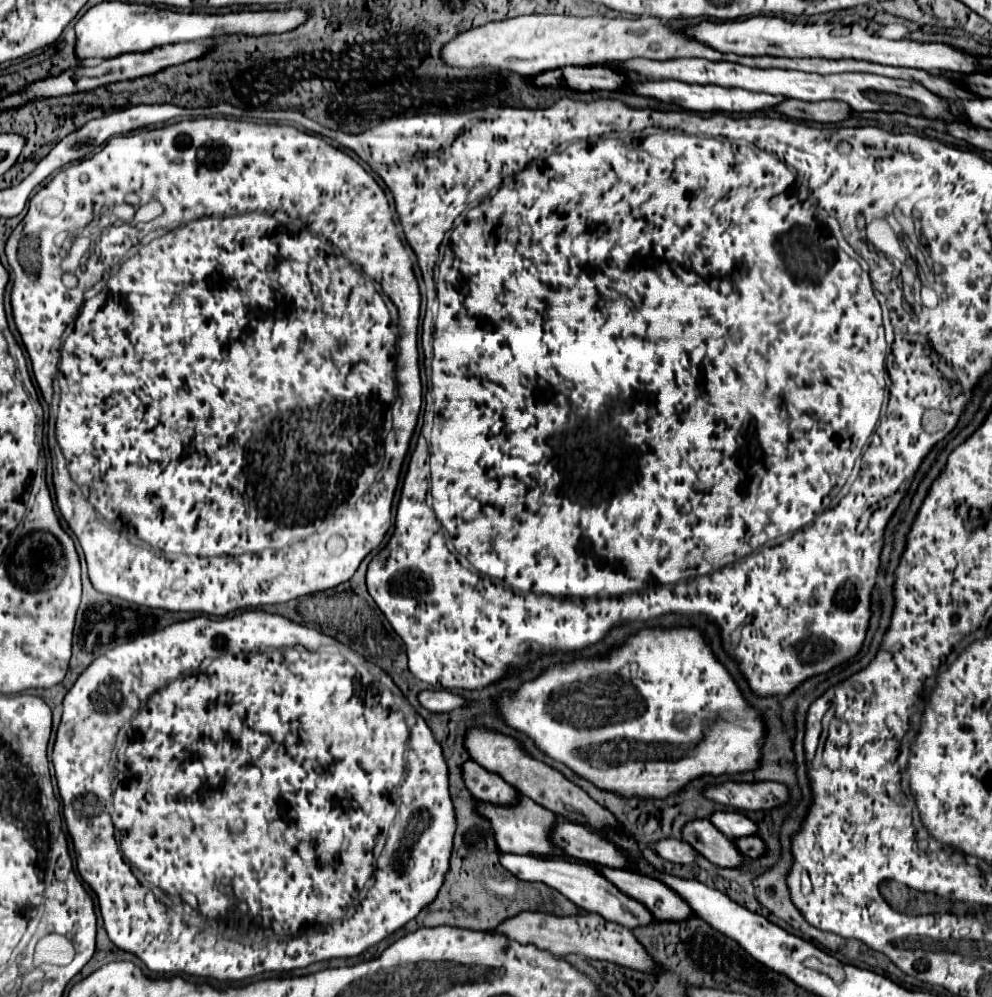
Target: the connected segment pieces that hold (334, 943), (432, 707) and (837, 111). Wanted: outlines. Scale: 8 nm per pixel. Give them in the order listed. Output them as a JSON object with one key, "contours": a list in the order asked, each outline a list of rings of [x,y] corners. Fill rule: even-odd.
{"contours":[[[[249,608],[243,612],[237,613],[235,617],[227,617],[221,621],[213,621],[205,615],[197,615],[191,617],[187,621],[177,621],[171,623],[155,633],[149,635],[141,635],[129,643],[123,643],[115,649],[111,649],[107,655],[95,659],[75,681],[75,685],[69,689],[69,693],[63,699],[63,717],[57,729],[57,737],[55,737],[55,745],[53,745],[53,767],[55,767],[55,779],[57,779],[57,787],[59,787],[59,795],[63,799],[63,815],[65,815],[65,823],[67,823],[67,831],[73,839],[73,847],[75,847],[75,857],[77,857],[77,871],[83,877],[83,881],[95,891],[97,899],[99,899],[99,909],[103,915],[103,923],[105,923],[105,931],[109,935],[109,939],[127,953],[137,955],[149,971],[153,973],[187,973],[187,975],[195,975],[195,977],[207,977],[207,979],[215,979],[215,981],[243,981],[249,977],[255,977],[259,973],[265,971],[289,971],[289,969],[297,969],[297,967],[307,967],[311,963],[317,961],[325,961],[325,959],[337,959],[337,957],[357,957],[361,955],[365,949],[377,945],[379,941],[383,941],[387,935],[391,935],[393,931],[401,929],[407,921],[415,919],[419,915],[419,911],[423,907],[427,907],[435,897],[437,891],[441,889],[443,881],[445,881],[445,873],[449,871],[449,859],[451,859],[451,851],[453,851],[453,833],[455,833],[455,809],[453,809],[453,801],[451,801],[451,793],[449,793],[449,771],[447,771],[447,761],[443,757],[443,749],[441,743],[435,739],[433,731],[427,727],[427,723],[423,719],[417,721],[417,727],[409,731],[407,723],[405,723],[405,715],[399,709],[399,705],[395,703],[395,695],[391,691],[391,679],[389,675],[383,675],[377,669],[369,669],[369,667],[377,667],[371,661],[367,661],[361,653],[353,651],[349,645],[333,639],[333,637],[325,637],[323,633],[299,625],[283,615],[277,613],[267,613],[259,608]],[[115,823],[121,823],[119,827],[119,841],[121,841],[121,849],[119,843],[115,841]],[[131,867],[139,869],[145,875],[145,881],[153,887],[143,887],[137,877],[133,875]]],[[[421,691],[419,693],[419,703],[423,707],[427,707],[429,711],[453,711],[457,707],[467,707],[467,699],[457,695],[457,693],[451,693],[451,691]]],[[[787,99],[777,107],[781,115],[795,119],[811,119],[819,123],[841,123],[851,117],[853,109],[845,101],[801,101]]]]}

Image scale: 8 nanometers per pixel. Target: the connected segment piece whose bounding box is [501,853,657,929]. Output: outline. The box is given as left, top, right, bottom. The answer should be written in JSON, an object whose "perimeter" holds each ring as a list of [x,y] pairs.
{"perimeter":[[[501,853],[501,865],[505,869],[509,869],[521,881],[541,881],[541,883],[557,889],[559,893],[563,893],[577,907],[581,907],[581,909],[585,909],[589,913],[597,913],[603,919],[609,919],[613,923],[621,923],[625,927],[629,927],[629,929],[635,929],[635,927],[641,927],[641,925],[651,925],[653,921],[657,921],[645,905],[641,905],[633,897],[625,895],[623,891],[619,891],[593,865],[569,863],[569,861],[553,861],[553,859],[533,861],[533,857],[513,857],[513,855],[507,855],[507,853]]]}

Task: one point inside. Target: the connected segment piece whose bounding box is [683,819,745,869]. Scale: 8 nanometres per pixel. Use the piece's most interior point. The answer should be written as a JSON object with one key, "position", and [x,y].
{"position":[703,835]}

